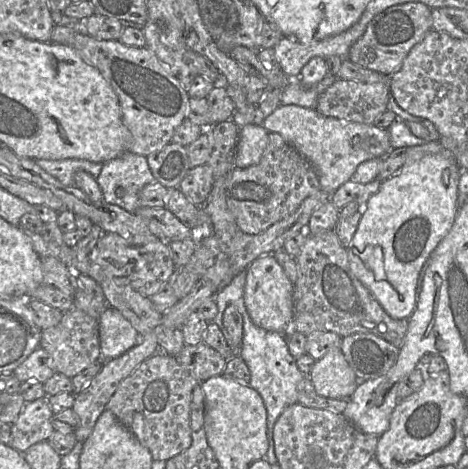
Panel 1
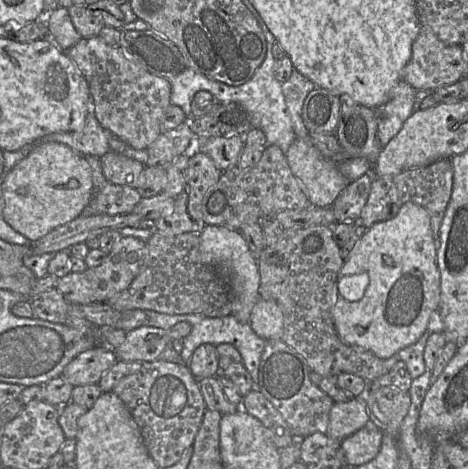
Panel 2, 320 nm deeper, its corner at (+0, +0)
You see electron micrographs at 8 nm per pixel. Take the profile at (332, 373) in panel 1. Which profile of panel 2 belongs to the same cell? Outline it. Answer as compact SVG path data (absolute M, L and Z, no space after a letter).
M363 396L352 397L346 402L334 402L326 434L341 442L363 428L368 421L370 418Z

